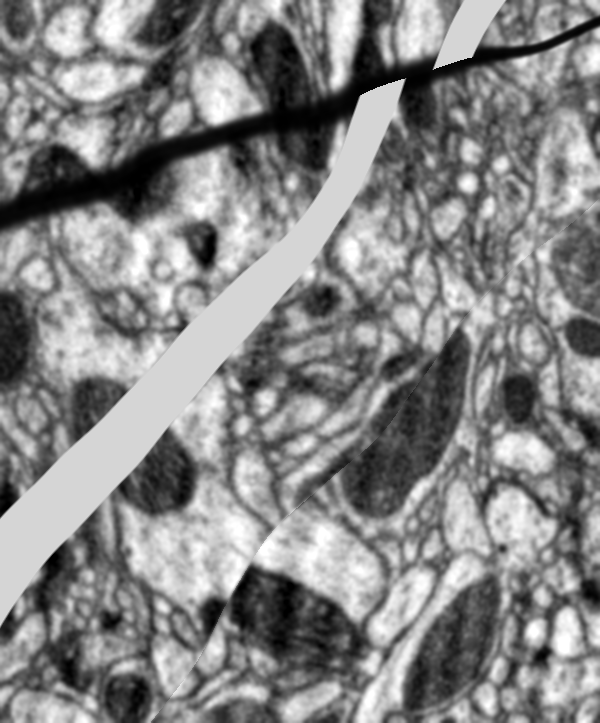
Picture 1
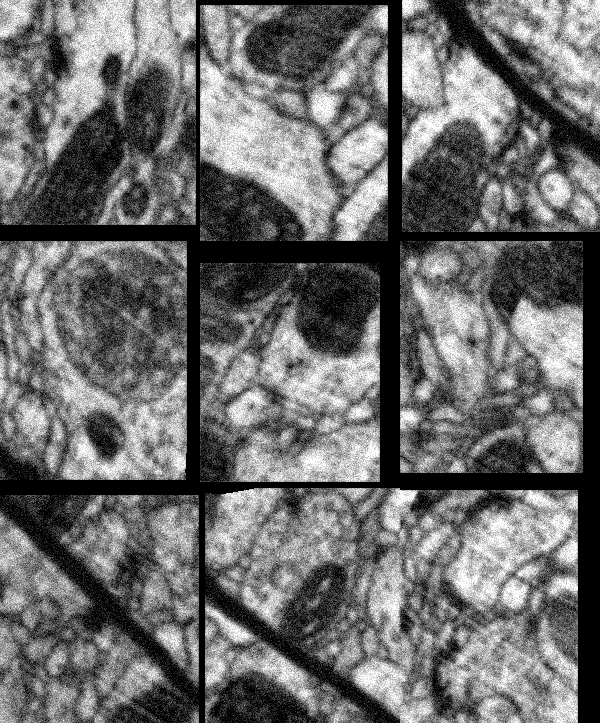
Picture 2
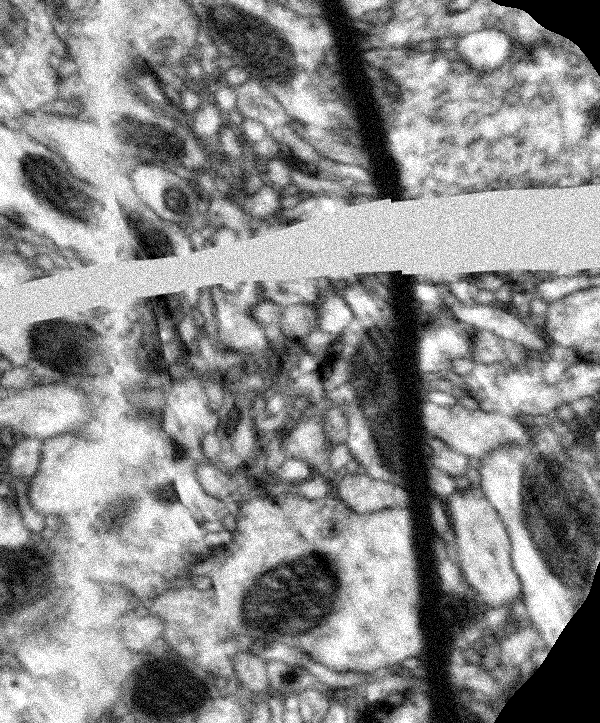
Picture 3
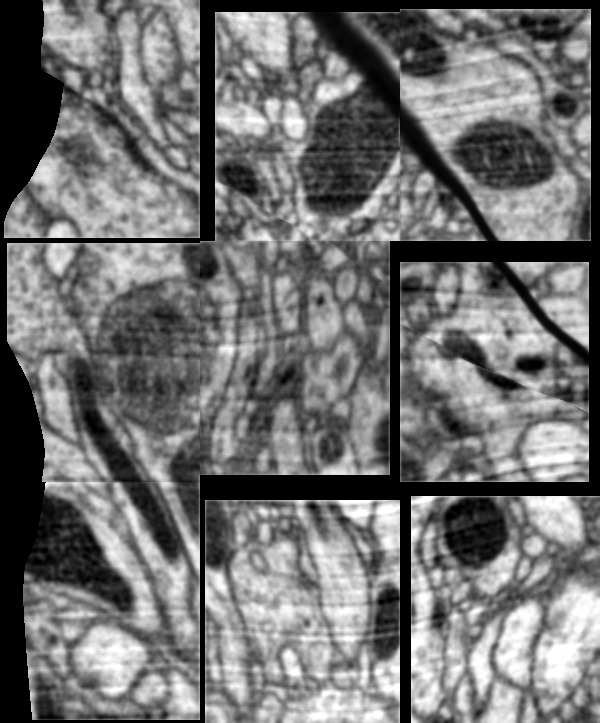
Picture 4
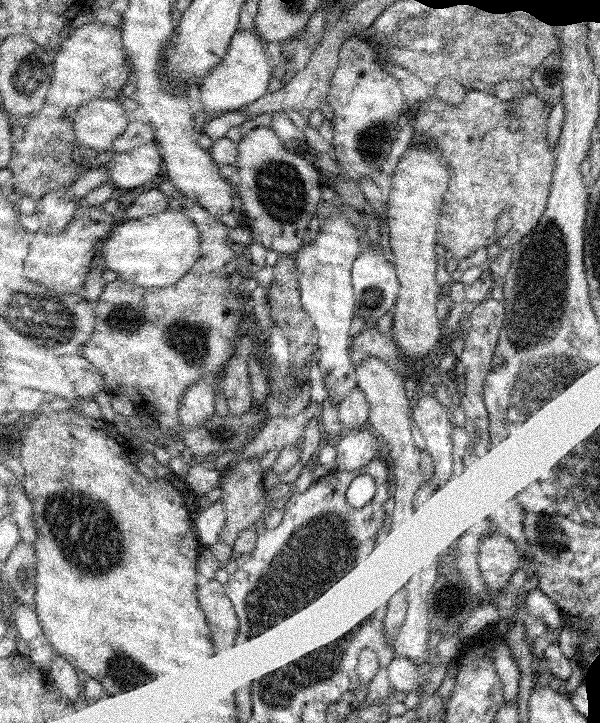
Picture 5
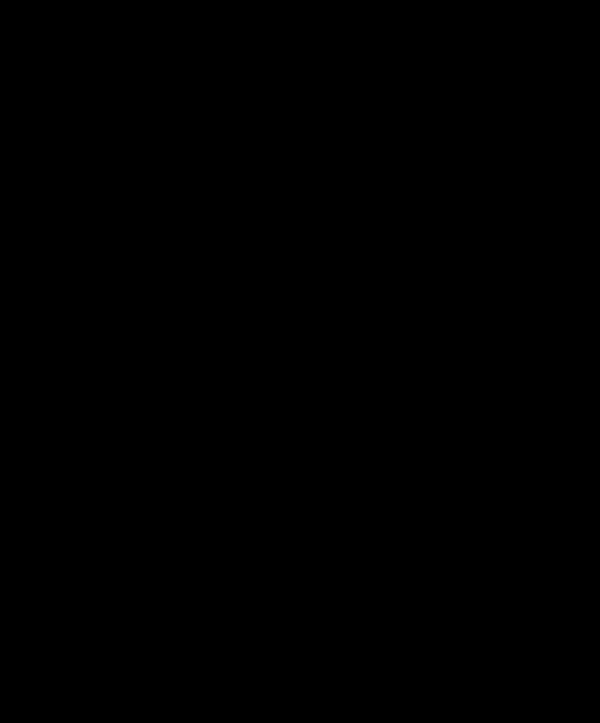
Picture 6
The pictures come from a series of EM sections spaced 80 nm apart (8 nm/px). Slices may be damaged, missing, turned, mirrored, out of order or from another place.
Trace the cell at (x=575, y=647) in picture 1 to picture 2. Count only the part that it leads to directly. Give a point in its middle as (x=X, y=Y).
(x=553, y=185)

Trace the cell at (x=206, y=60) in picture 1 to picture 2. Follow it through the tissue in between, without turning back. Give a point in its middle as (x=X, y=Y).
(x=389, y=684)

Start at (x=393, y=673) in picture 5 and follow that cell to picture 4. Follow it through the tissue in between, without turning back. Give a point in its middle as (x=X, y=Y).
(x=246, y=118)

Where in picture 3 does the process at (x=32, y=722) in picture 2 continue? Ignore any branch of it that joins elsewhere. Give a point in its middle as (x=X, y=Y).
(x=363, y=491)

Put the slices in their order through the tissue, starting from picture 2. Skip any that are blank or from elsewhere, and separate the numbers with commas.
2, 1, 3, 4, 5

